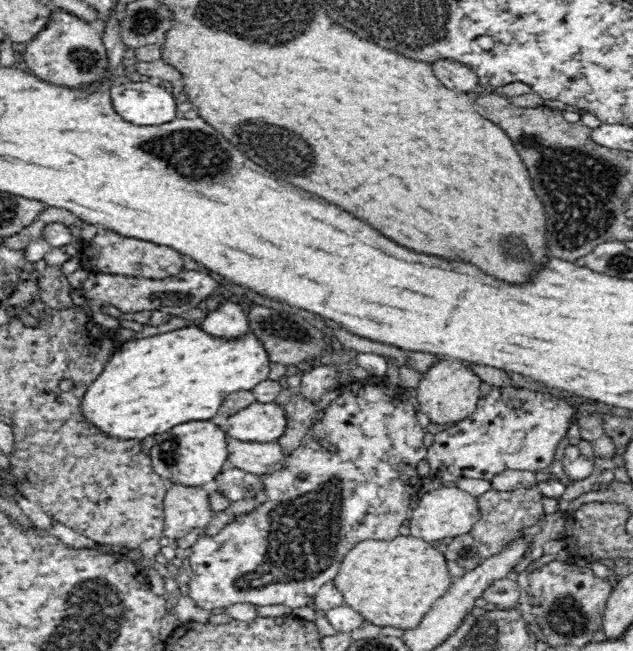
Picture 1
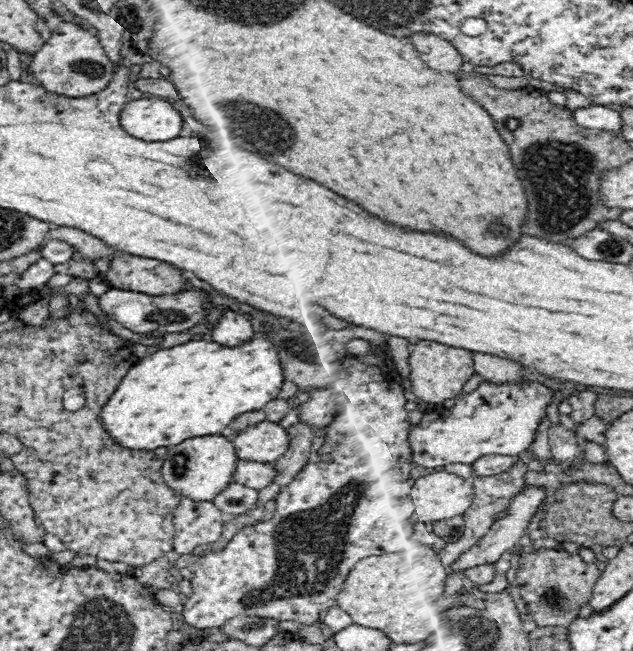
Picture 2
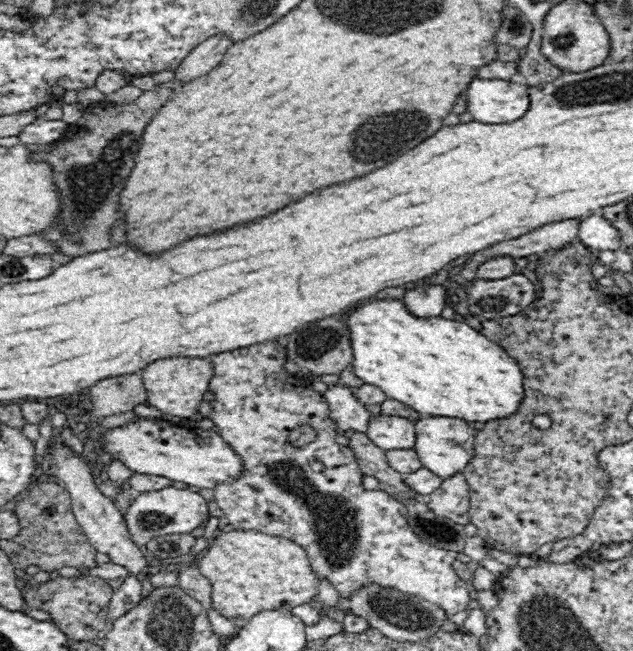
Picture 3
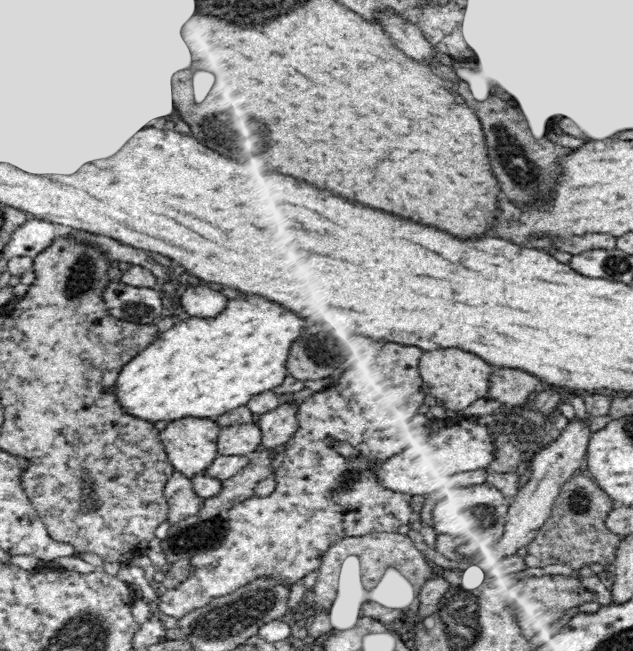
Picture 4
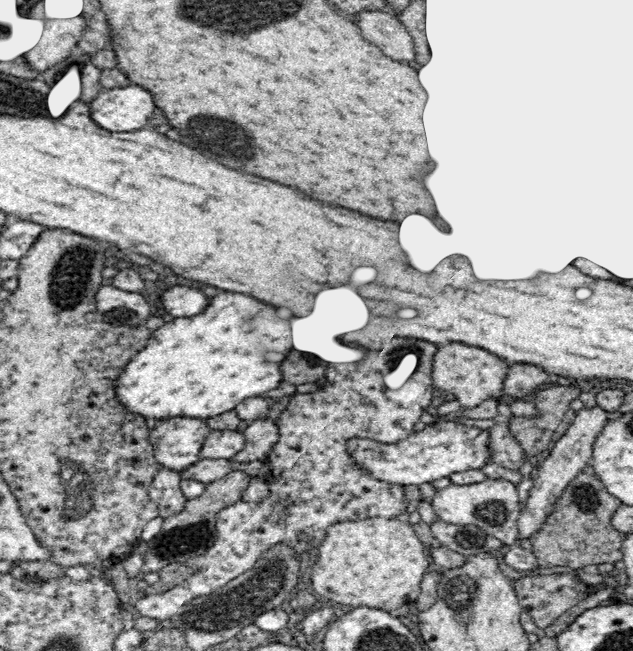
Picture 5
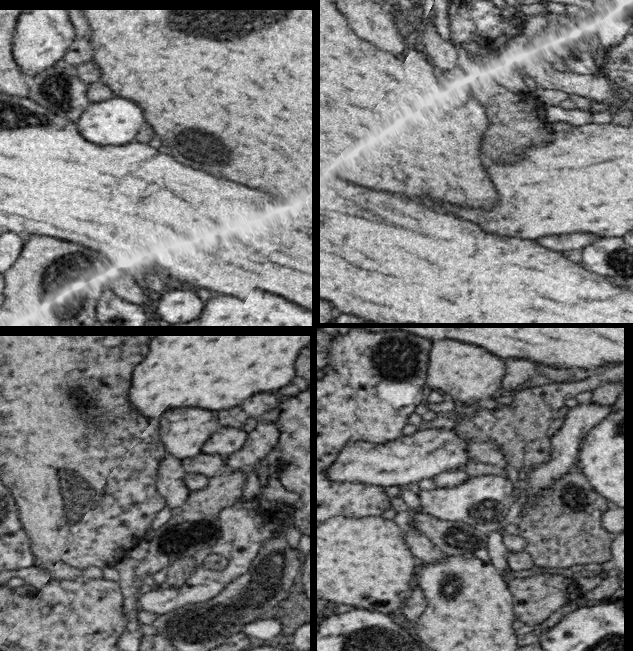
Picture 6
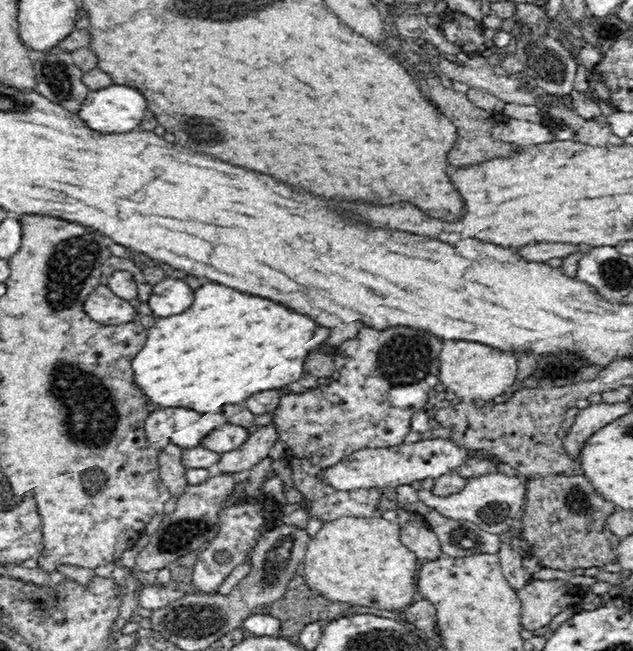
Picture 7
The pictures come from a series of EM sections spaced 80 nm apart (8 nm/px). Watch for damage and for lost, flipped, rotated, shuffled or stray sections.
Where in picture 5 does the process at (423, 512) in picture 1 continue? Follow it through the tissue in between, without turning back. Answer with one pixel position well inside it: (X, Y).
(493, 505)

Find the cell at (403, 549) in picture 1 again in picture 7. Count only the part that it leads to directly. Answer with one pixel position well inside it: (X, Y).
(361, 560)

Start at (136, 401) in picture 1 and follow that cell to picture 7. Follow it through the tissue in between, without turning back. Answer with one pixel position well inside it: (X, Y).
(229, 348)

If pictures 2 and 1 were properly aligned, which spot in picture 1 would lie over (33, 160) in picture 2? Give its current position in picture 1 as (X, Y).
(23, 143)

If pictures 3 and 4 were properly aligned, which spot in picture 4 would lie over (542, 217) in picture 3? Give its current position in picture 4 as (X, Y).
(93, 222)

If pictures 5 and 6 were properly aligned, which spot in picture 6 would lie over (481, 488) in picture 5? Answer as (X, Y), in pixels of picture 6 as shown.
(474, 488)

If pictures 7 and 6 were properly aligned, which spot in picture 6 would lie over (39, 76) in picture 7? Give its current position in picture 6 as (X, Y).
(34, 90)

